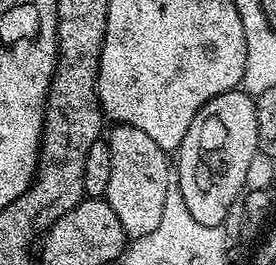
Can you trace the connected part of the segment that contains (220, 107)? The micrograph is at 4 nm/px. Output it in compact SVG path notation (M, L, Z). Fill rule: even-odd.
M240 88L215 95L191 119L183 143L175 150L175 185L199 223L221 227L230 220L236 197L245 186L247 167L257 153L256 125L256 110L249 107Z

